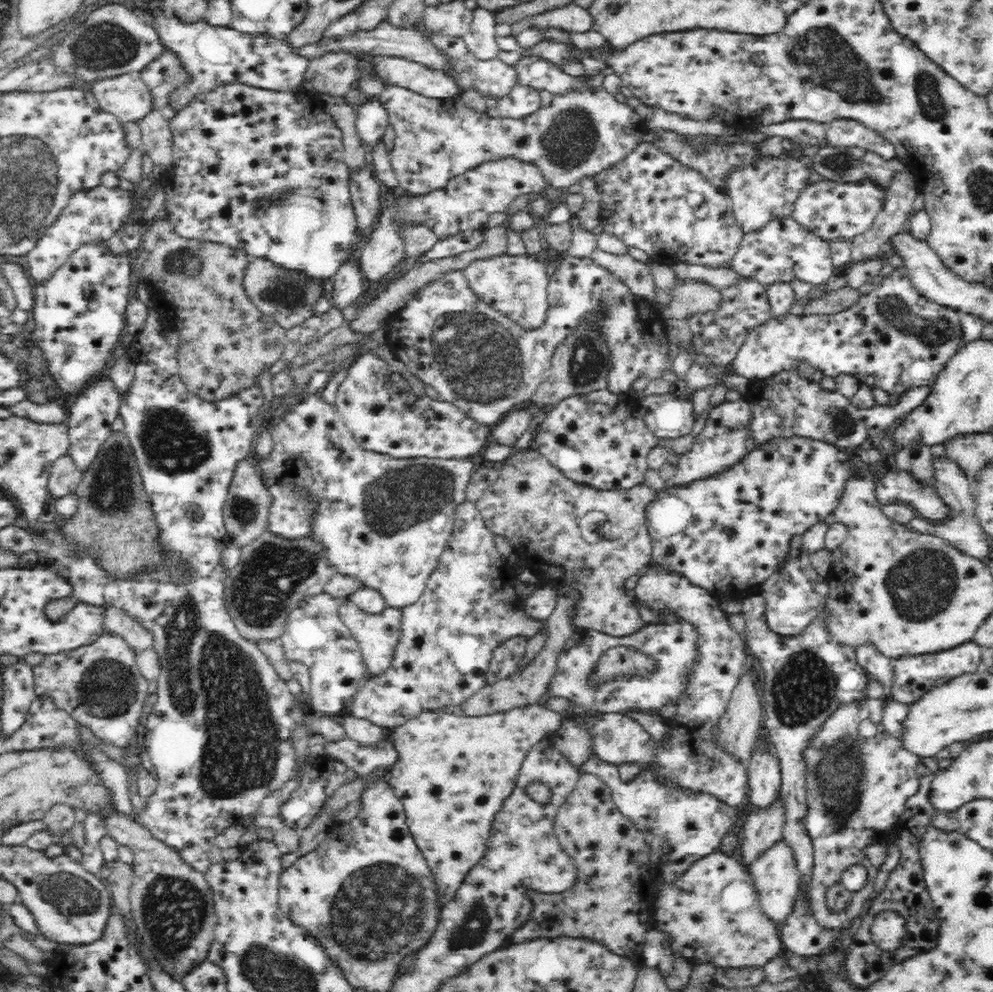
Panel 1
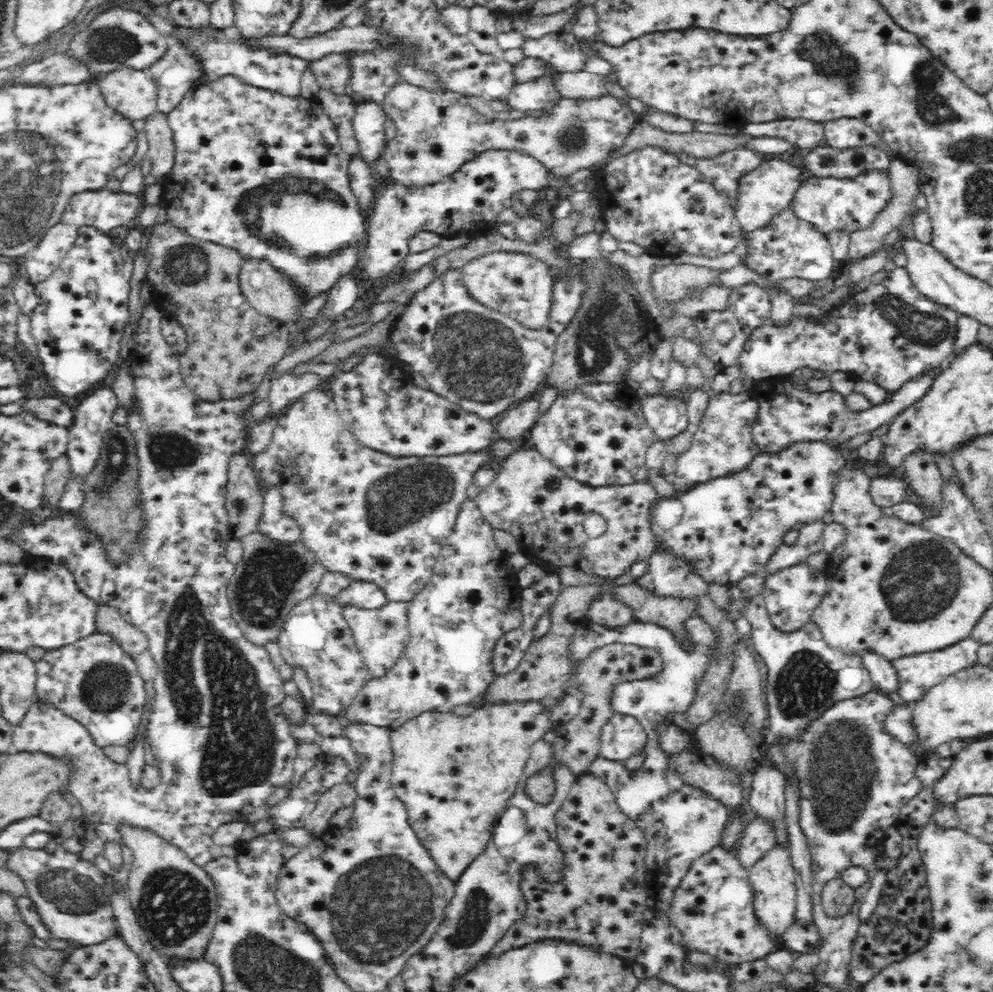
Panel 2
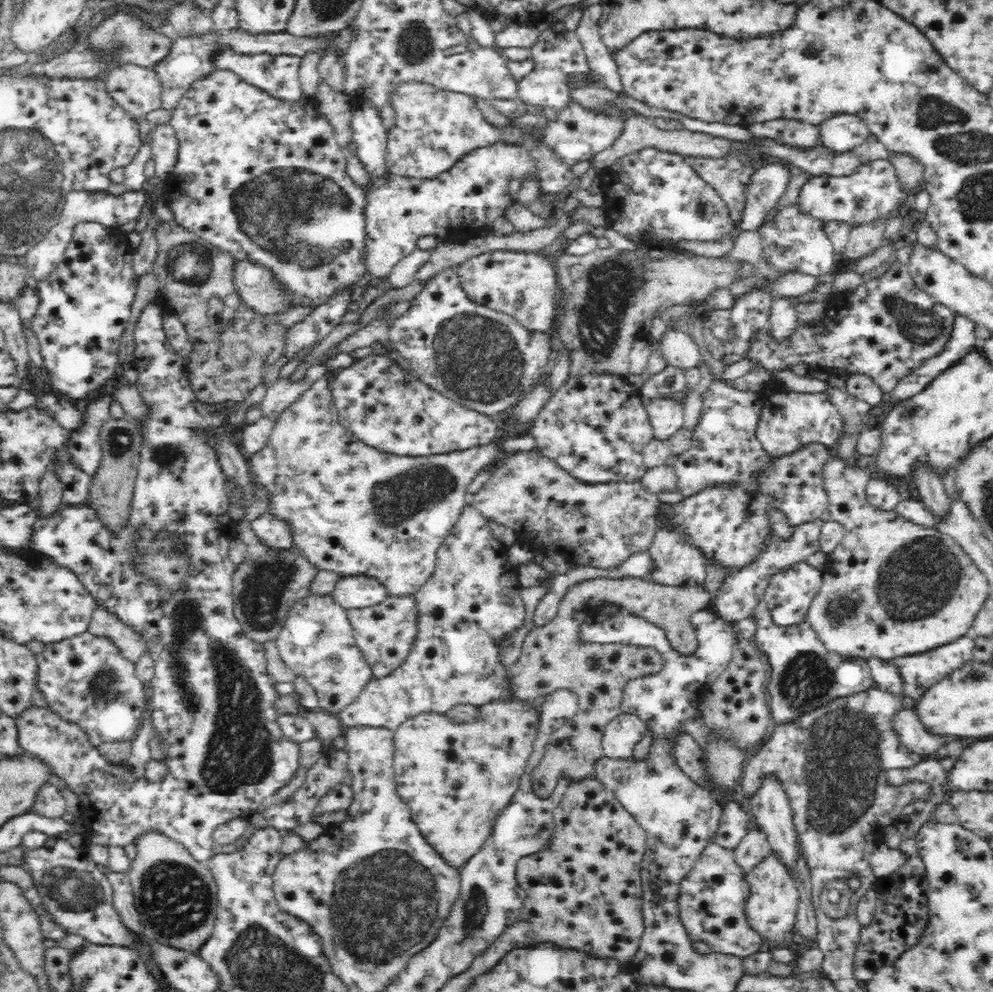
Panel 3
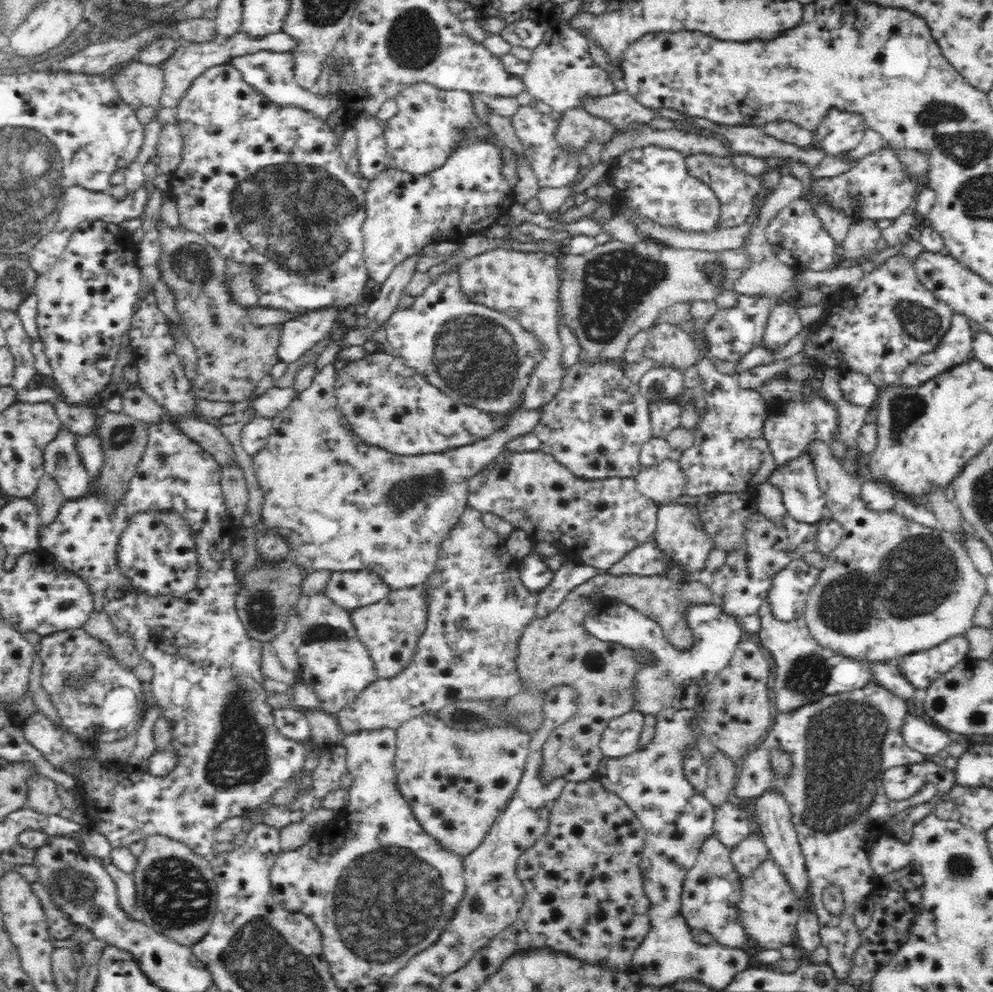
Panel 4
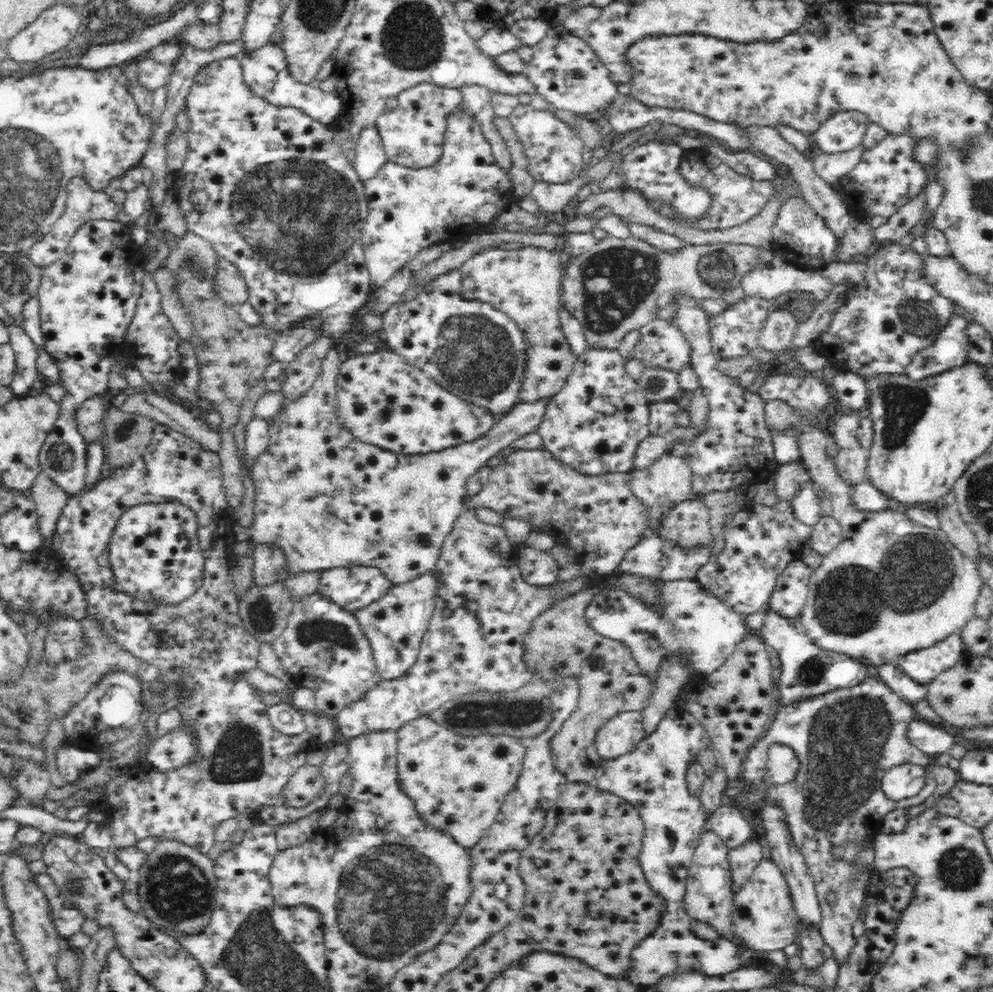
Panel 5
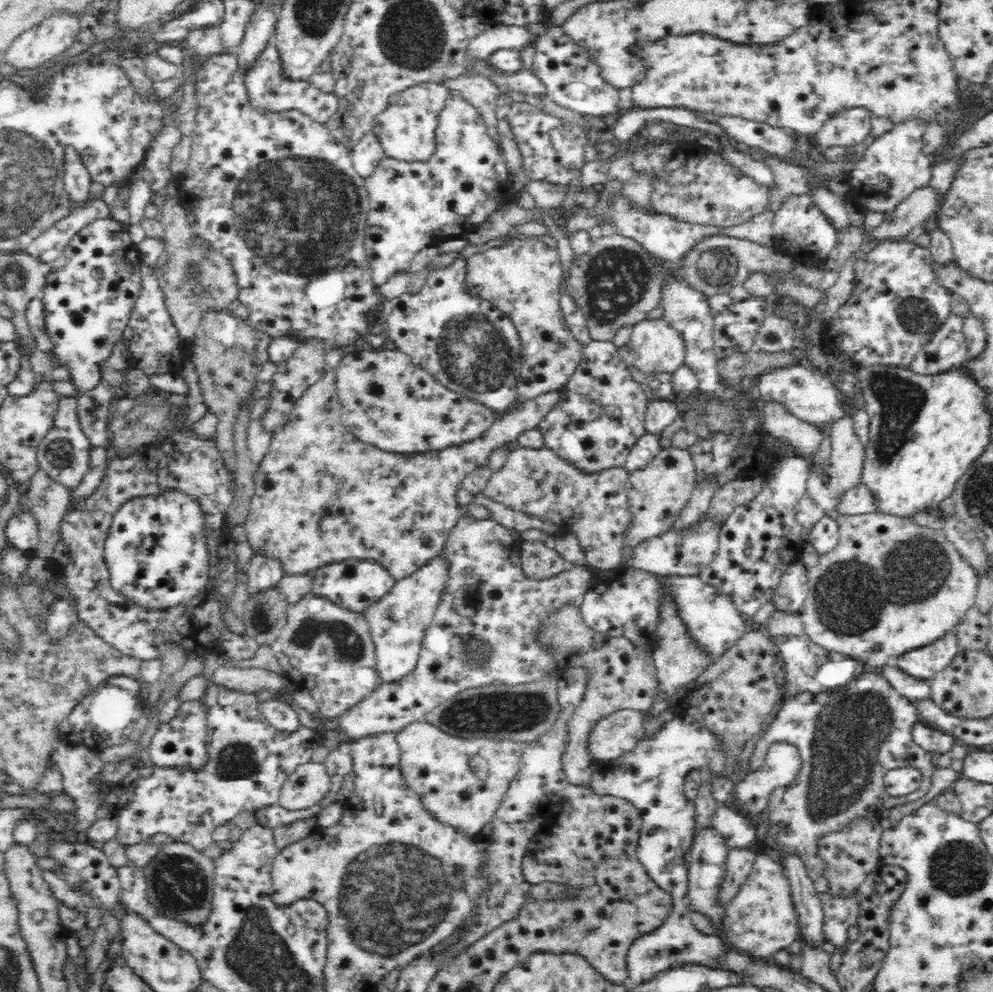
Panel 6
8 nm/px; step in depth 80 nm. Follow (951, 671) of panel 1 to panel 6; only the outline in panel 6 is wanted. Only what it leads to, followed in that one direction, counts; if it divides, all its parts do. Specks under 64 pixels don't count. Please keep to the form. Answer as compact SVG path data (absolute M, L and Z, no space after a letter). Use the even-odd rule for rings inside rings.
M954 632L946 633L933 644L928 644L912 652L906 652L902 660L896 660L898 668L916 678L932 679L960 650Z

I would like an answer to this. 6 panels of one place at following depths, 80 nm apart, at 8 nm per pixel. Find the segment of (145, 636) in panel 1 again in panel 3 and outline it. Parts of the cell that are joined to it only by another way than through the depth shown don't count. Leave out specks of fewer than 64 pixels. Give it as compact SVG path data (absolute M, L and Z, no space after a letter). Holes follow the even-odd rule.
M97 606L92 613L87 631L94 636L108 639L122 657L134 665L145 654L144 641L129 626L122 624L104 606Z

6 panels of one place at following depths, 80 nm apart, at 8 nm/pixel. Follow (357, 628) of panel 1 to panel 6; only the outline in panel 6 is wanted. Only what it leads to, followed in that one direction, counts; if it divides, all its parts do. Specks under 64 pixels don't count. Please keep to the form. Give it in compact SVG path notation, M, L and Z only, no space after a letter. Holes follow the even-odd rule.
M443 549L429 561L410 576L397 580L386 596L362 612L376 649L376 672L384 683L396 683L414 670L424 633L448 583L451 564Z

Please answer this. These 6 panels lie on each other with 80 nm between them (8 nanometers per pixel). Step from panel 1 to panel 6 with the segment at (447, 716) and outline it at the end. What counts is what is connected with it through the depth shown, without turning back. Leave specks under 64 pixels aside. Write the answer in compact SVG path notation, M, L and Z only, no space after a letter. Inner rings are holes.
M424 720L403 728L395 734L395 737L399 744L400 766L407 785L416 790L419 798L424 798L422 800L424 804L428 804L428 808L436 812L440 821L456 825L462 831L468 828L466 833L472 833L472 835L480 832L481 828L492 818L496 808L500 806L504 793L510 786L510 781L517 775L521 755L524 752L519 742L490 741L489 739L460 740Z

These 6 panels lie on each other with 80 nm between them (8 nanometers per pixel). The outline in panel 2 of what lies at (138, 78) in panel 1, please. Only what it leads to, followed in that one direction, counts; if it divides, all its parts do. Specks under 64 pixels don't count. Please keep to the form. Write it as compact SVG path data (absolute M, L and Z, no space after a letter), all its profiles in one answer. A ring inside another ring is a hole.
M118 68L96 80L108 105L130 120L146 120L158 112L158 83L147 70Z

